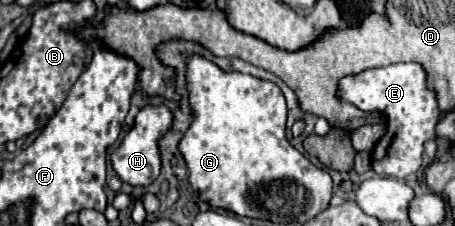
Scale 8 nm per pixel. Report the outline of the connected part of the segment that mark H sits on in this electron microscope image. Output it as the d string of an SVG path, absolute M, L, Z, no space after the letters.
M160 105L160 107L144 107L138 117L136 117L136 125L134 129L122 139L120 147L112 151L110 155L110 163L112 169L116 171L116 175L132 185L132 187L148 187L160 173L160 151L158 151L158 139L168 131L168 127L172 125L172 113Z

